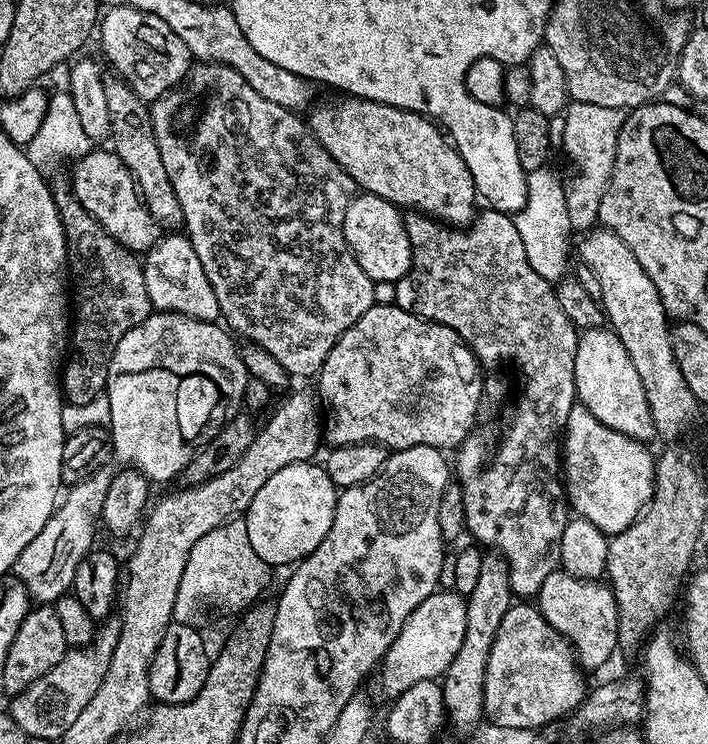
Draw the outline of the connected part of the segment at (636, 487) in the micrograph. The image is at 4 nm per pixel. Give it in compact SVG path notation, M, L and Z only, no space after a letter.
M577 401L570 408L567 426L562 433L562 476L569 507L583 520L594 523L607 536L629 528L643 513L652 498L655 485L655 455L639 440L630 439L620 431L610 430L598 422L583 403Z

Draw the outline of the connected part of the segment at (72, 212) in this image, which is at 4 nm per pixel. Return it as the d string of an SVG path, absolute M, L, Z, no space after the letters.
M53 179L50 187L68 243L69 279L74 305L74 339L71 356L65 361L62 370L61 391L67 403L86 405L92 398L103 393L107 385L109 358L122 336L152 315L154 309L139 259L123 248L76 201L67 179Z

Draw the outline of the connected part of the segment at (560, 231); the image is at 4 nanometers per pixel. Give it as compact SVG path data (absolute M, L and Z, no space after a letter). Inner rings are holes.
M545 166L538 170L530 170L528 174L528 197L526 206L515 213L514 219L520 225L522 246L526 246L526 258L542 278L550 282L564 279L568 268L568 234L570 228L567 220L566 184L559 176Z

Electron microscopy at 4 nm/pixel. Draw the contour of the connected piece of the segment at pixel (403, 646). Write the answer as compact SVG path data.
M455 590L447 591L432 592L426 602L413 610L385 653L378 673L380 672L380 684L388 698L399 696L418 682L439 681L458 650L462 650L462 638L466 638L468 601Z

